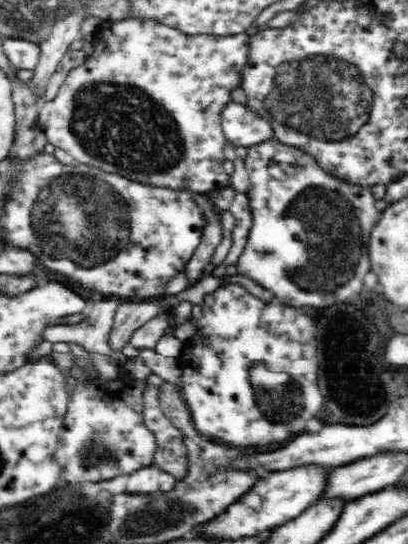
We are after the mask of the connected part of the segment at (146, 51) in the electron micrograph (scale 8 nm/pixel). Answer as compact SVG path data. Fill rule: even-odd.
M125 18L120 21L105 20L101 23L92 44L95 47L93 56L83 66L71 70L55 98L45 102L40 108L37 126L47 135L49 143L55 146L55 149L66 151L80 164L88 164L92 168L99 168L105 172L119 172L121 176L131 176L131 180L139 180L139 176L147 176L148 184L161 188L190 189L192 192L201 194L226 188L230 182L230 175L226 174L223 168L223 163L226 161L223 150L228 143L222 129L222 108L232 100L229 96L231 90L242 84L242 72L245 70L247 56L250 52L250 36L247 33L224 37L208 33L191 36L159 21ZM121 130L127 132L127 136L125 136L127 140L121 138Z

